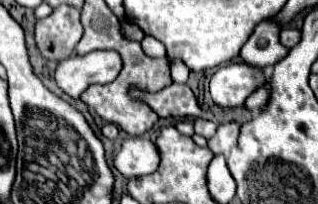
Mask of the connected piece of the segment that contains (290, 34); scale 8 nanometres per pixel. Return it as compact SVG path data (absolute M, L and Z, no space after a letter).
M284 27L282 31L280 31L280 41L282 41L282 45L284 47L294 47L298 41L300 41L300 31L298 29L288 29L288 27Z

